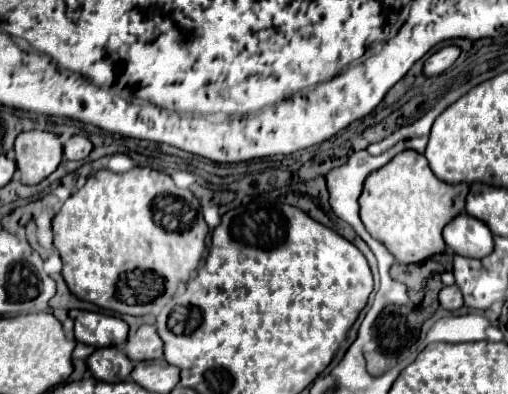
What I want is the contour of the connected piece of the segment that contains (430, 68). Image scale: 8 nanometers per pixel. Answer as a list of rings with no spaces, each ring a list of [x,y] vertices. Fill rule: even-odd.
[[[447,44],[441,50],[437,50],[433,56],[429,56],[429,60],[425,62],[423,74],[425,76],[437,76],[441,72],[445,72],[461,54],[461,48],[455,44]]]

